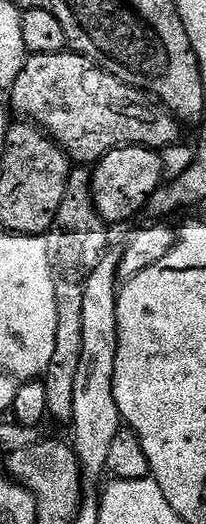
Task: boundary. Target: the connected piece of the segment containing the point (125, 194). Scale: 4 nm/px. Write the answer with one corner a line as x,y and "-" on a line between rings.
120,146
117,150
111,150
106,156
94,163
91,176
91,195
95,201
97,212
108,224
114,222
127,222
134,214
139,214
150,203
151,197
159,189
164,181
162,157
148,146

